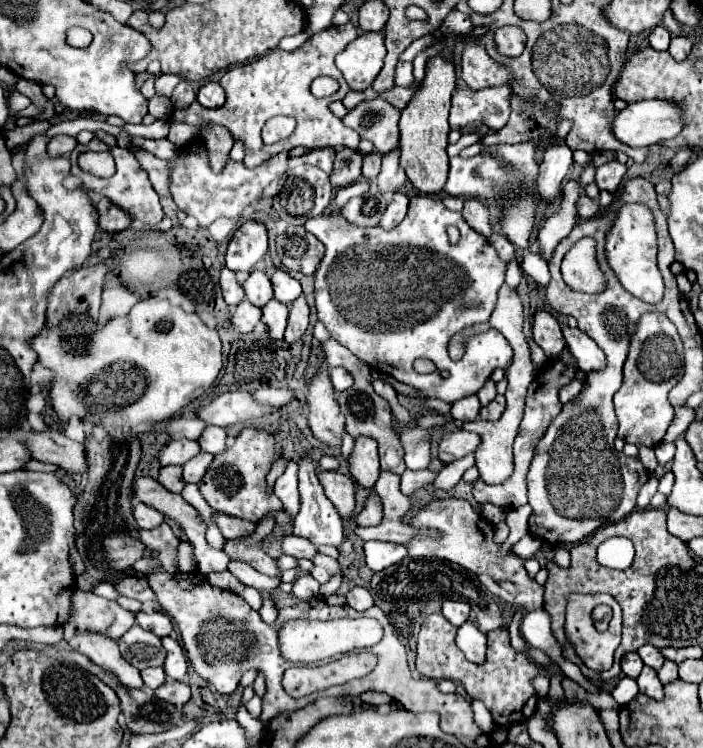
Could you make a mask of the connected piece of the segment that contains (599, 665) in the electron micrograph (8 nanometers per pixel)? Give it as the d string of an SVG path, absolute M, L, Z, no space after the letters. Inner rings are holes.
M570 594L568 606L566 606L566 634L576 648L576 654L582 658L582 662L588 668L594 671L610 669L614 661L615 650L622 638L622 610L620 610L618 602L610 594ZM598 604L608 604L614 612L606 632L598 632L594 628L594 620L590 616Z

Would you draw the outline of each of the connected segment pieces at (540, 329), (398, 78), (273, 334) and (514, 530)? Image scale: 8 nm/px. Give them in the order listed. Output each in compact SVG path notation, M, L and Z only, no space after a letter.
M538 310L534 314L534 334L536 344L544 350L546 358L558 358L558 354L566 348L566 340L556 318L544 310Z
M399 61L397 63L394 82L398 86L410 86L412 90L418 88L418 82L414 82L414 78L412 78L412 64L410 62Z
M272 298L272 300L262 308L262 322L268 326L270 338L280 340L280 338L284 336L286 320L288 320L288 306L282 304L282 302L278 302L276 298Z
M529 504L508 512L505 521L510 528L510 533L502 545L502 551L504 553L509 551L517 541L528 534L528 518L531 513L532 509Z

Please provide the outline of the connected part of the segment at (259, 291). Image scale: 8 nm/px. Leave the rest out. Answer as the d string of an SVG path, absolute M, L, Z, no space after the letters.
M256 268L250 272L248 280L244 282L244 292L246 292L246 298L254 306L260 306L260 308L274 296L272 294L272 282L262 268Z

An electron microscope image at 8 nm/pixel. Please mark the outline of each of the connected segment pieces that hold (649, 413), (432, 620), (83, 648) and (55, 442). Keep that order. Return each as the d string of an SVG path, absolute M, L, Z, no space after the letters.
M644 314L630 344L632 346L624 362L624 382L614 394L616 416L620 422L618 438L636 446L654 448L662 442L674 418L668 392L682 378L682 342L674 324L670 324L664 314Z
M428 614L420 626L418 650L416 650L416 668L426 678L450 678L460 682L470 698L478 698L490 710L494 724L500 728L526 722L536 712L538 694L532 686L532 680L540 674L540 668L530 662L526 654L516 654L508 640L508 630L496 630L487 634L487 658L484 664L474 664L464 658L454 642L456 628L442 614Z
M82 632L74 638L70 638L68 644L72 650L86 654L100 668L116 674L122 684L126 684L130 688L144 686L140 672L134 666L130 666L124 658L120 658L120 650L118 650L116 640L112 640L104 634L98 634L98 632Z
M48 430L42 434L32 434L26 444L30 446L30 452L36 460L58 464L62 470L74 474L82 474L88 470L88 456L84 444L68 440L60 432Z

